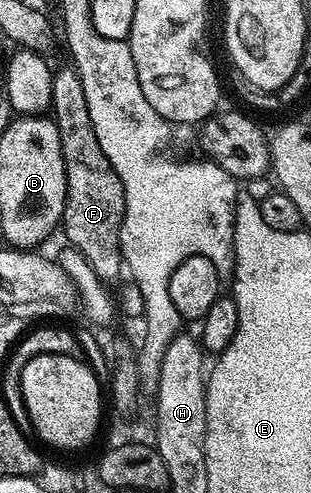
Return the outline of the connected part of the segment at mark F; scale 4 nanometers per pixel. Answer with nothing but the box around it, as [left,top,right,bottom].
[50,64,125,280]

